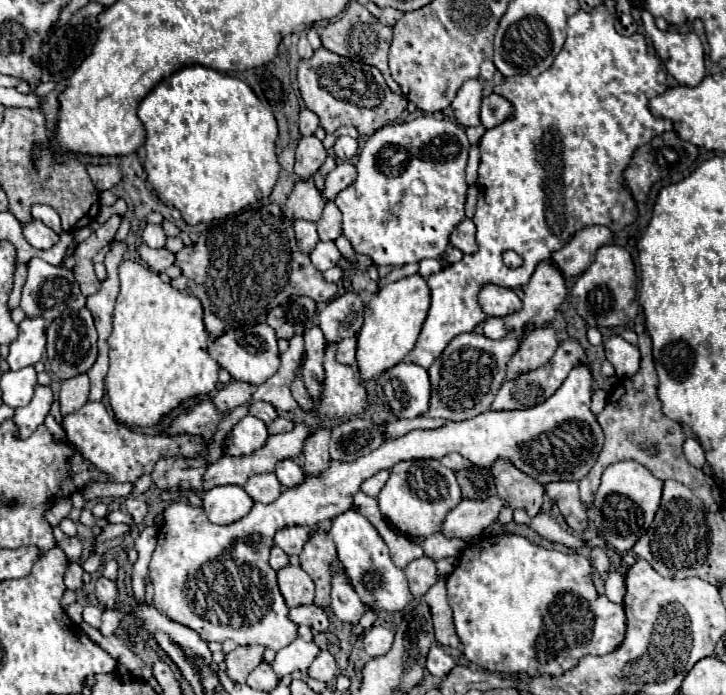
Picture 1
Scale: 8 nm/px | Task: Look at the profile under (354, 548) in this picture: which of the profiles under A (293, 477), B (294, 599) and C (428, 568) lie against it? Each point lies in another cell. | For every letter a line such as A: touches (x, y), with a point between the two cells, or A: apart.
A: apart
B: apart
C: touches (408, 584)

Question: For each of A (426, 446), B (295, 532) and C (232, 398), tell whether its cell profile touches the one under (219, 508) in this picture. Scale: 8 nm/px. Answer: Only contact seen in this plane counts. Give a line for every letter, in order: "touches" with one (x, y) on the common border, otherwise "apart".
A: touches (225, 524)
B: apart
C: apart

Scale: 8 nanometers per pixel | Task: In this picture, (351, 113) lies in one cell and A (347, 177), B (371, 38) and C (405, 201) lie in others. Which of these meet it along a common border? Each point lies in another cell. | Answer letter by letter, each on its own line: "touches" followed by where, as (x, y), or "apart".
A: apart
B: touches (347, 57)
C: touches (383, 126)

